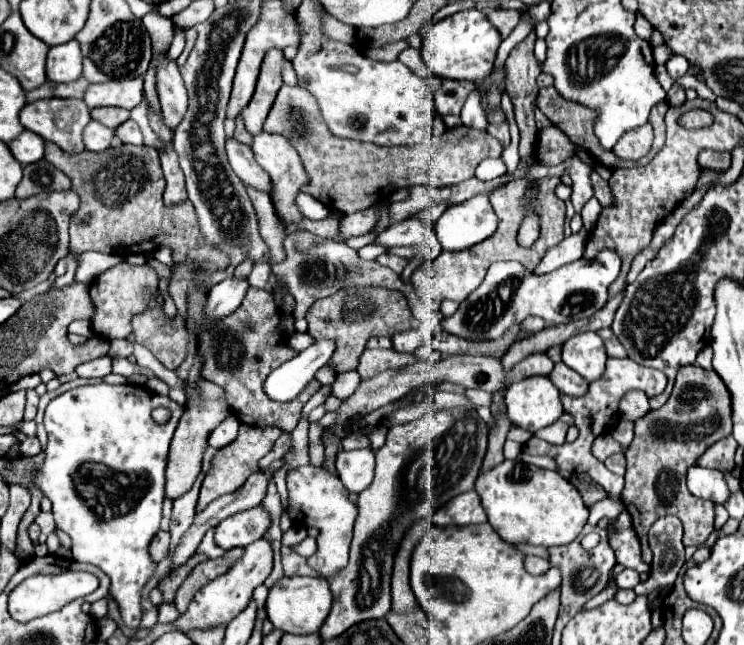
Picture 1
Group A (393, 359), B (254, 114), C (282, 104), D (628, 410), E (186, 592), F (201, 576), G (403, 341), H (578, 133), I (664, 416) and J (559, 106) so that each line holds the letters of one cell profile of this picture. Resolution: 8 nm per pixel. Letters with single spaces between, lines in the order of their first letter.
A
B
C
D
E F
G
H J
I

